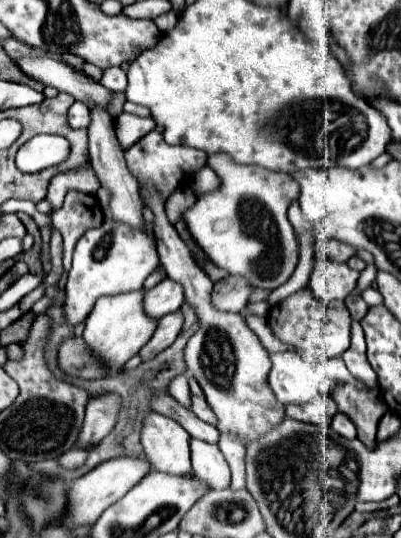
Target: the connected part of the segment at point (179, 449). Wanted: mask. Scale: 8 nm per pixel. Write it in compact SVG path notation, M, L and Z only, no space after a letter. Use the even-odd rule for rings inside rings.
M149 411L141 423L141 445L155 471L171 475L191 473L189 435L175 419Z

